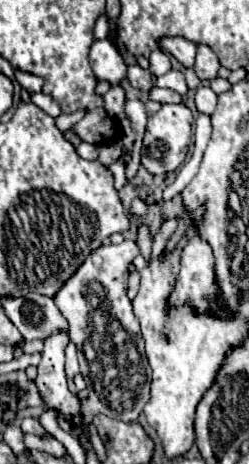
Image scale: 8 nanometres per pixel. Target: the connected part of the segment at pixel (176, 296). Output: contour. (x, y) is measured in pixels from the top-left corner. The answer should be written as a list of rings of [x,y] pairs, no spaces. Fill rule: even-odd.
[[[195,236],[181,254],[181,270],[175,282],[169,304],[189,302],[193,308],[207,314],[221,314],[217,302],[217,282],[213,274],[215,258],[205,240]]]

